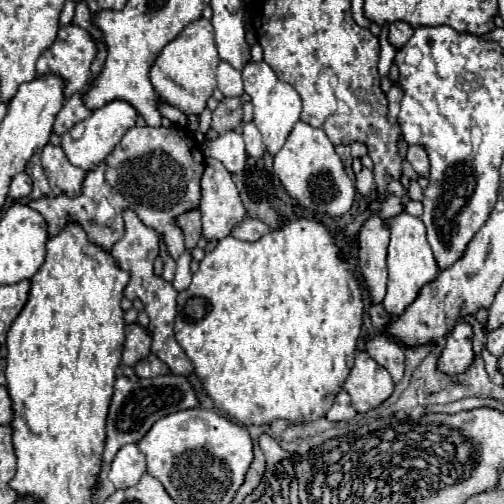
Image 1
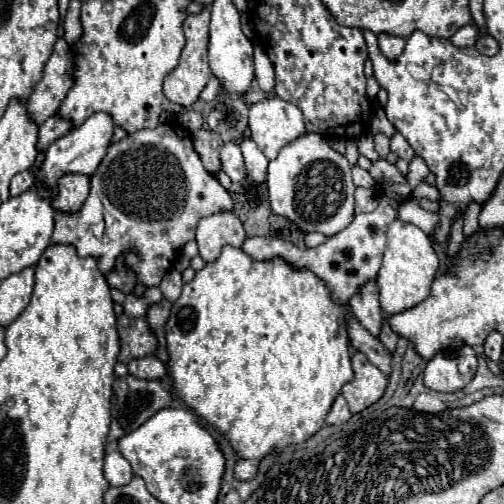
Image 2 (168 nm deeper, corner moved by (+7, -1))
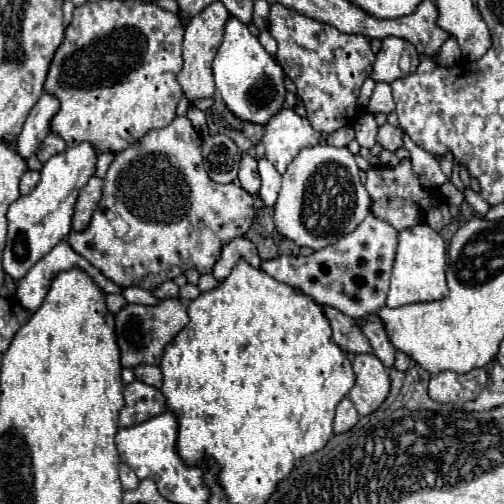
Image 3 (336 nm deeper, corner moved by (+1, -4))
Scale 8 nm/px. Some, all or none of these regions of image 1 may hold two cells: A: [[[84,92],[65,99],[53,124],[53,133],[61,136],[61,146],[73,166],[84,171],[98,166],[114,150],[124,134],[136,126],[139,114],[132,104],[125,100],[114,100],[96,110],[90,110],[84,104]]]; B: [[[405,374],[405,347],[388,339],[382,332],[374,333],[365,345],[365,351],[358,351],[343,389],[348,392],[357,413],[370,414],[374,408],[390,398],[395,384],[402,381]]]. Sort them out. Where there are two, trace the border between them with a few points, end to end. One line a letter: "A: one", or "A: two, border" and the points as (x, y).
A: two, border (93, 110), (85, 118), (76, 122), (61, 137)
B: two, border (364, 351), (389, 373), (394, 384)

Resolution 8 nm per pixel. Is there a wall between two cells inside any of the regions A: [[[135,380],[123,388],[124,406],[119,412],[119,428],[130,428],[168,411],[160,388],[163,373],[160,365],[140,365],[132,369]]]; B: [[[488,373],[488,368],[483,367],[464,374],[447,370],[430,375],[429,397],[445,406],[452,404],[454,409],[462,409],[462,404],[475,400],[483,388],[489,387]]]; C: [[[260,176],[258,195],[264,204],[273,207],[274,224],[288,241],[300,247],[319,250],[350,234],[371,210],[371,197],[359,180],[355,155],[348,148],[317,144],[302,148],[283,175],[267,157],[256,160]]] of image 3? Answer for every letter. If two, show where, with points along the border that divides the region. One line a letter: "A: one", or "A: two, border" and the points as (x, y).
A: two, border (135, 379), (142, 380), (159, 389)
B: one
C: two, border (282, 175), (280, 188), (273, 207)

